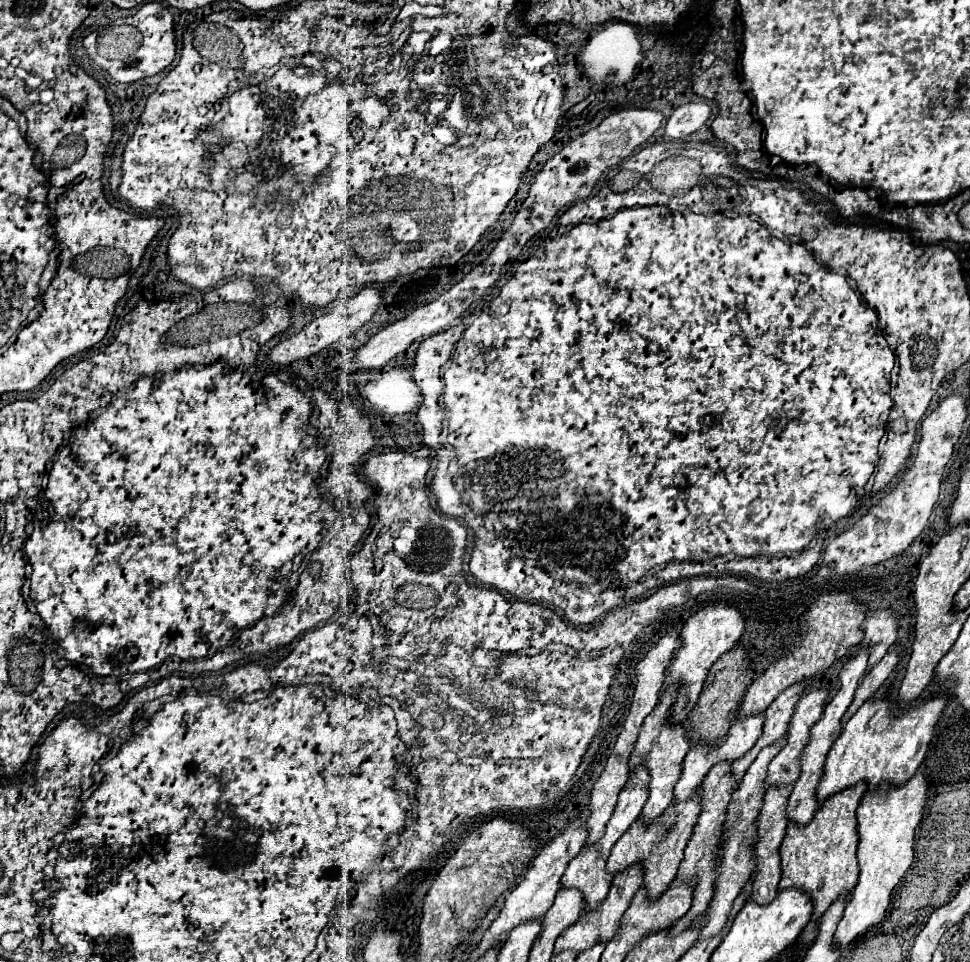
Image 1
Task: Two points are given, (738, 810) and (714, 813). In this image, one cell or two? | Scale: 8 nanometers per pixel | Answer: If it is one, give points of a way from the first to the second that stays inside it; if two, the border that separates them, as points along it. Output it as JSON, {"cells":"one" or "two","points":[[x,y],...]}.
{"cells":"two","points":[[715,856],[716,852],[718,852],[721,835],[724,833],[728,806],[730,805],[733,793],[740,785],[740,781]]}

